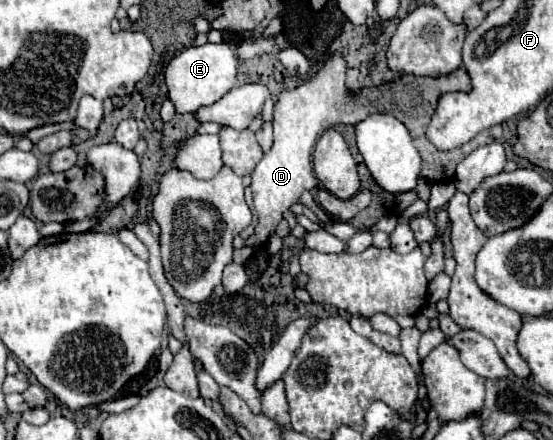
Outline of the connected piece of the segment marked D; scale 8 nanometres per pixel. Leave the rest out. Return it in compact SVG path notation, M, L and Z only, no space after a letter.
M336 53L332 59L326 61L326 65L308 81L300 83L292 91L282 91L280 99L274 105L274 145L272 149L262 157L262 161L256 165L252 173L252 195L254 195L254 209L258 213L258 225L254 233L244 241L246 247L252 247L254 251L260 249L276 231L280 219L284 213L290 211L294 203L298 203L300 195L306 189L314 189L318 185L318 179L312 169L312 151L314 145L320 137L322 131L334 127L334 125L356 125L364 121L368 115L374 113L388 113L402 121L412 135L414 145L422 153L424 167L422 167L422 177L428 181L448 181L454 179L454 169L456 165L470 155L476 147L488 145L492 141L498 141L502 137L502 127L494 125L490 129L480 131L474 139L464 143L462 147L450 149L450 151L440 151L436 149L428 137L426 137L426 127L430 123L430 117L436 111L436 103L440 95L450 93L450 91L470 91L470 77L464 67L458 71L450 73L450 77L410 77L406 75L406 85L402 81L388 83L388 87L368 87L356 93L350 93L344 85L344 73L346 73L346 63L340 53Z

